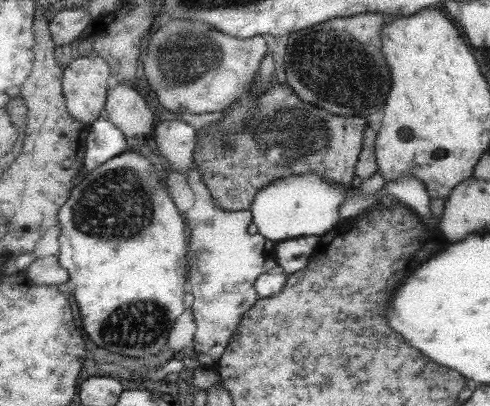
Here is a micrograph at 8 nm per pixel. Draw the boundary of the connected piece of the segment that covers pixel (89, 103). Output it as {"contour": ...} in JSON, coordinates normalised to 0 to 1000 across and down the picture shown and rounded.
{"contour":[[[210,138],[167,140],[147,150],[127,175],[127,234],[135,244],[137,276],[155,298],[186,305],[212,264],[216,195],[227,167]]]}

